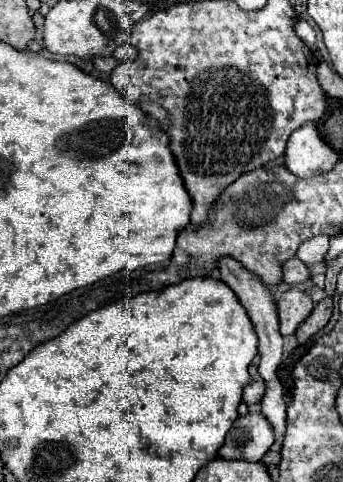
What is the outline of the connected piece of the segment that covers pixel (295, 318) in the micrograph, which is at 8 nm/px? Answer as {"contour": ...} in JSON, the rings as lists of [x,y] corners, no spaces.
{"contour":[[[286,290],[276,302],[280,316],[280,332],[282,336],[294,334],[296,328],[310,316],[314,304],[312,298],[302,290]]]}

